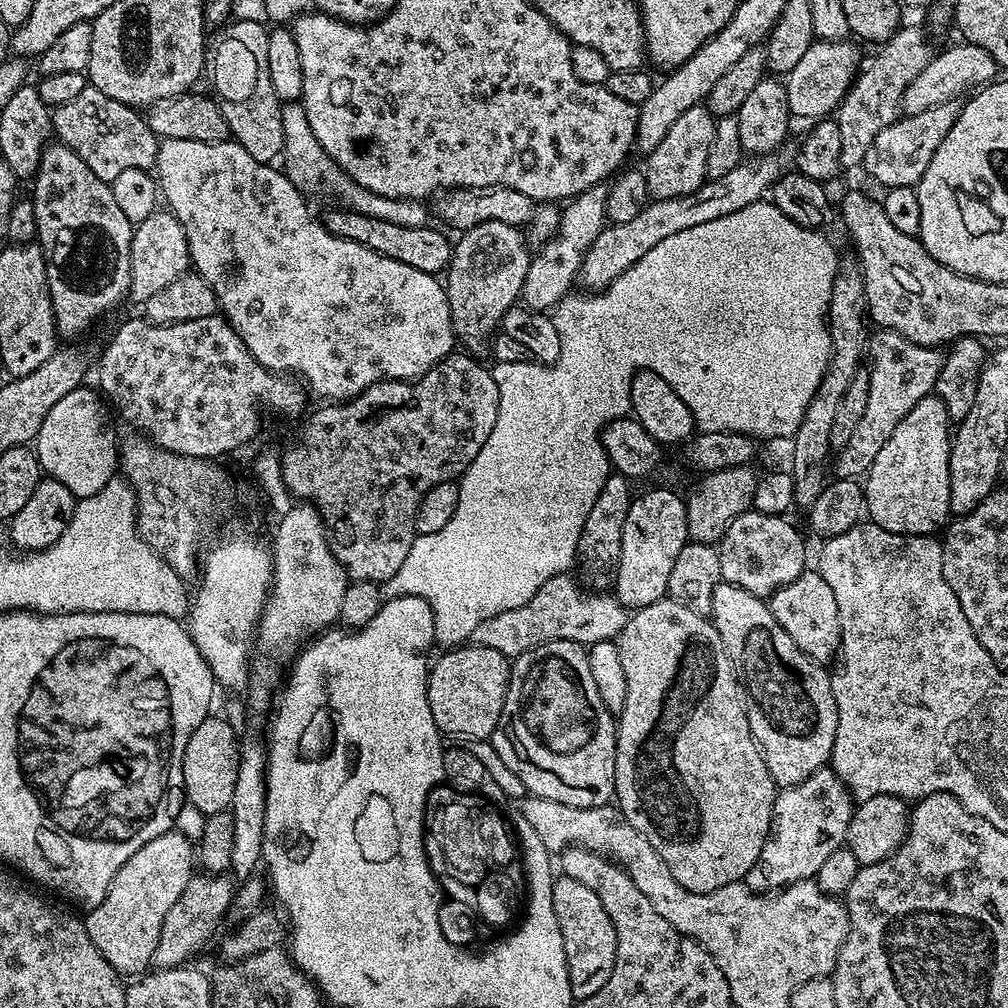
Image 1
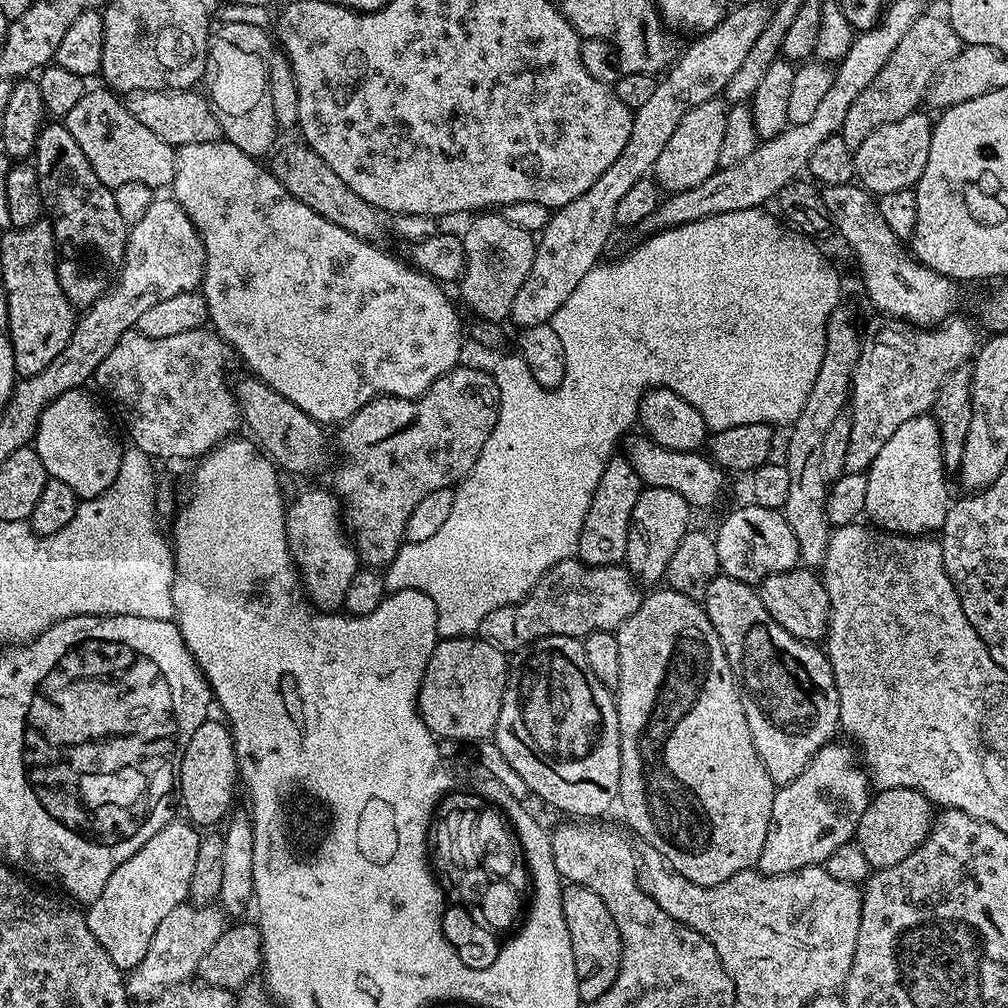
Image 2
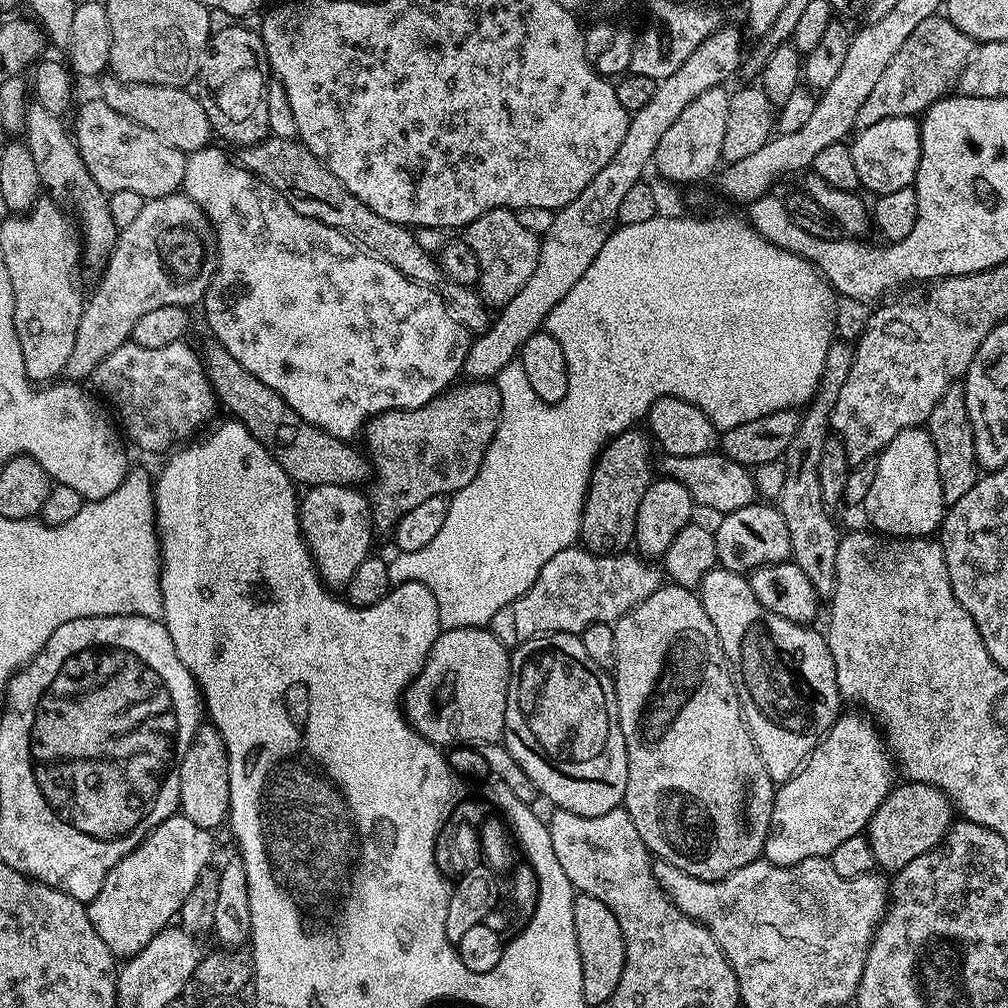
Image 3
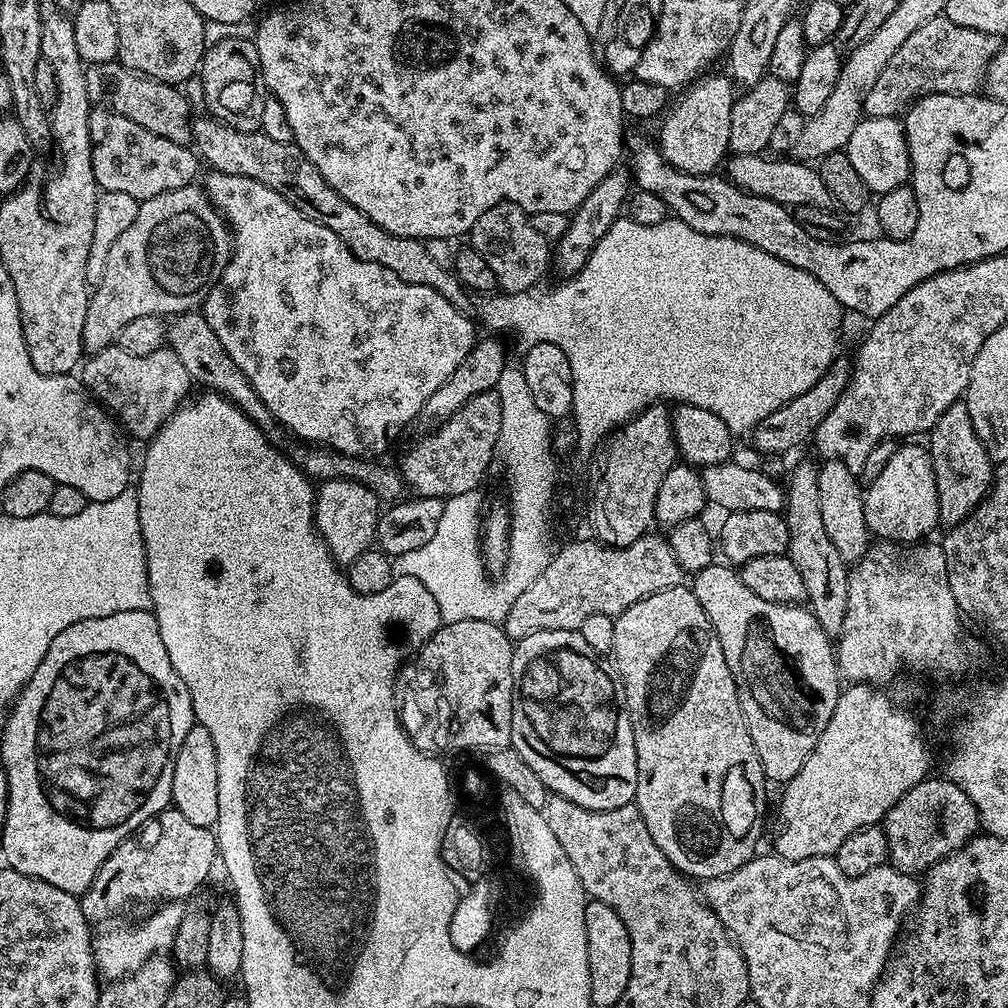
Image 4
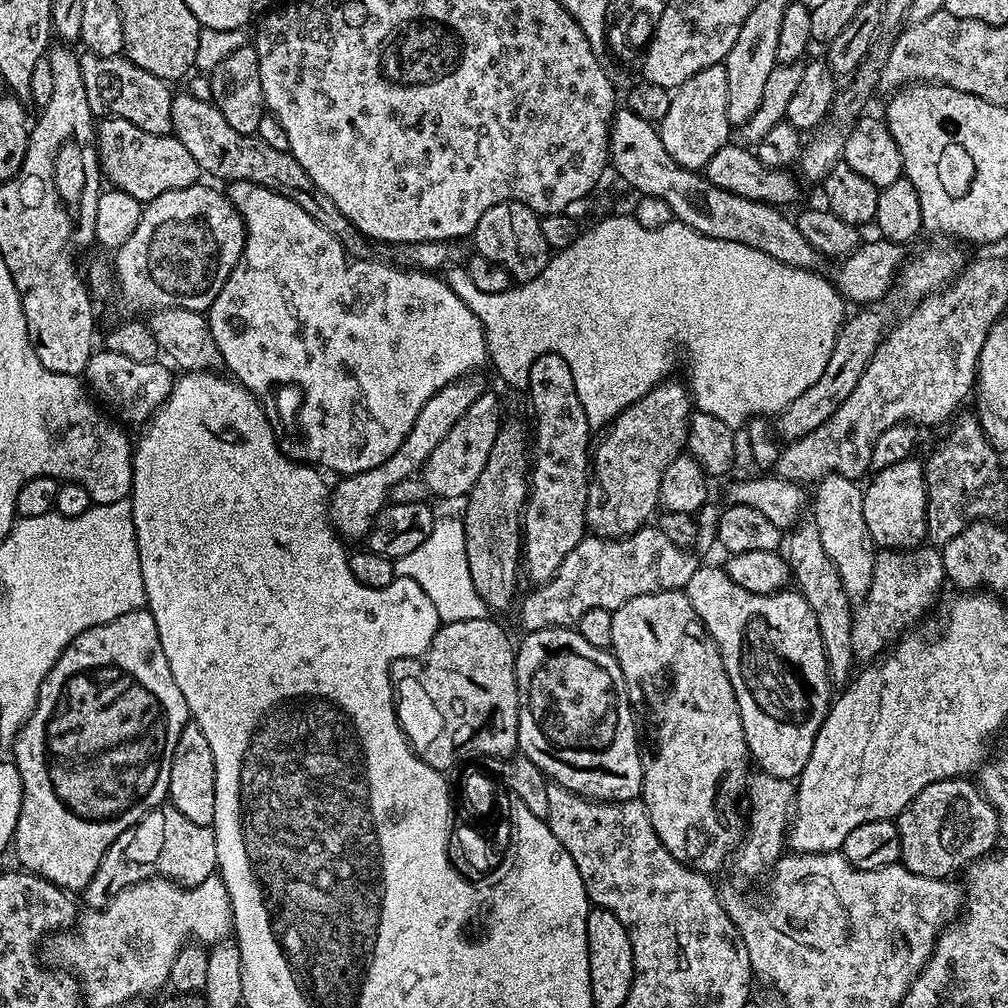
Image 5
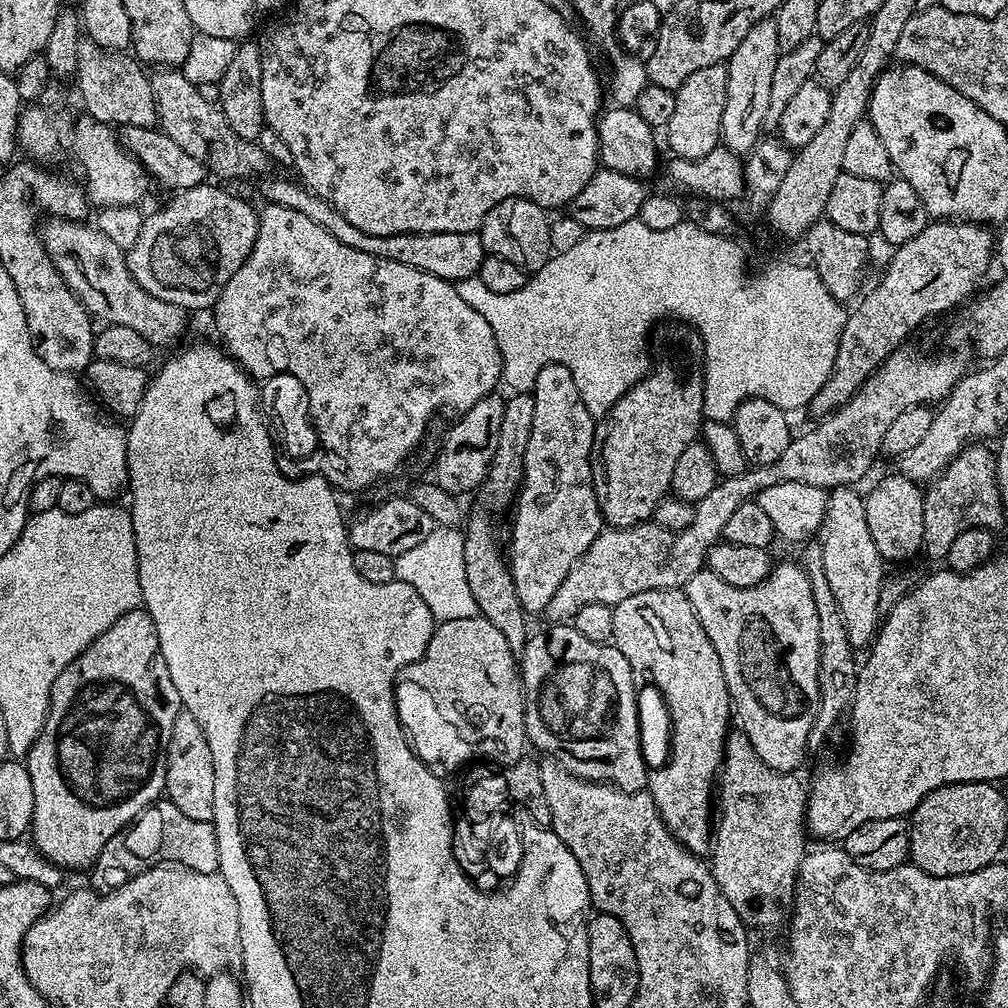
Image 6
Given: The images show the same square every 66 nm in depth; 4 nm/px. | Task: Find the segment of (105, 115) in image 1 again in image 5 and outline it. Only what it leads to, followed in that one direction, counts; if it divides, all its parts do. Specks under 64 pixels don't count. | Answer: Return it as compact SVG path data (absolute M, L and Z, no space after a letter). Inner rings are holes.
M117 116L103 117L96 124L96 155L105 181L113 189L130 194L135 200L147 202L166 194L170 190L182 190L197 183L202 173L198 162L194 162L190 150L176 140L175 135L155 136L138 130L134 122Z

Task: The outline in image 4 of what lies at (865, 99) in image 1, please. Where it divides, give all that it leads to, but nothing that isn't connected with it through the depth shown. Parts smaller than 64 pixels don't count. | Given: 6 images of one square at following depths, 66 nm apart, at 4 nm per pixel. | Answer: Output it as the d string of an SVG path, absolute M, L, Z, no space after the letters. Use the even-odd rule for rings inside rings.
M945 16L934 17L926 22L926 26L914 30L914 34L898 46L898 54L886 62L886 70L882 70L870 94L866 94L864 116L899 117L930 92L975 93L983 85L990 62L1001 43L1001 37L982 34L982 30L963 28Z

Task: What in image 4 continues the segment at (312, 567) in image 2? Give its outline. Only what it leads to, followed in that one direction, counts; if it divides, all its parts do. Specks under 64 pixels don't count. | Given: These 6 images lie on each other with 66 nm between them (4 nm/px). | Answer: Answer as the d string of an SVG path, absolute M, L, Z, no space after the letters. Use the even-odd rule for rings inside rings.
M326 480L316 488L316 530L326 542L332 559L347 566L376 544L382 501L372 488L349 480Z

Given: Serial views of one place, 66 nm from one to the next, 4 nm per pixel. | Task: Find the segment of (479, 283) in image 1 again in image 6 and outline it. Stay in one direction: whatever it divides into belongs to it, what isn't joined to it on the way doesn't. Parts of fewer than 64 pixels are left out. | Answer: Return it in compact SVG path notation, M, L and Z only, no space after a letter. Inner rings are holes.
M506 198L486 214L478 229L485 253L506 258L529 274L542 270L548 257L553 255L550 246L550 216L545 208L526 198Z

